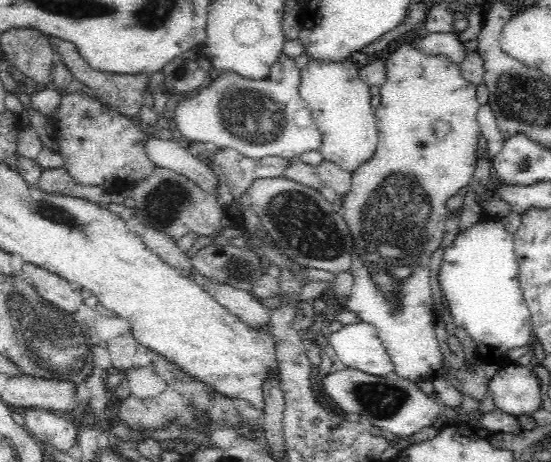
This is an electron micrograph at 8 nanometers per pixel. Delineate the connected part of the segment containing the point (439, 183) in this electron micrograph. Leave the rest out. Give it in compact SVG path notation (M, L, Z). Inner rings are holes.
M402 45L395 53L388 57L385 63L386 68L386 83L380 87L380 95L382 95L382 103L380 109L376 109L376 123L378 123L378 149L366 164L360 165L359 169L351 172L351 187L348 193L345 193L342 202L342 218L348 226L348 230L352 234L353 251L351 252L352 265L349 269L354 278L354 284L351 287L351 295L345 298L348 310L356 314L360 321L373 325L378 330L378 337L387 349L391 361L395 365L394 372L400 379L407 379L414 385L418 385L424 379L432 379L438 374L442 367L442 353L440 352L440 343L438 337L434 333L434 323L436 320L436 310L434 302L432 302L432 293L430 293L430 283L428 283L428 261L432 257L432 253L440 247L442 237L444 237L444 223L450 216L450 211L446 207L446 201L450 197L454 197L462 191L464 186L469 184L469 181L474 175L476 162L479 161L479 156L476 157L476 149L478 149L478 139L480 139L480 129L477 122L477 113L479 107L476 98L477 86L470 81L467 81L460 73L458 64L451 62L444 55L427 55L415 45ZM436 121L444 121L452 127L452 131L446 137L438 137L434 131L434 123Z

